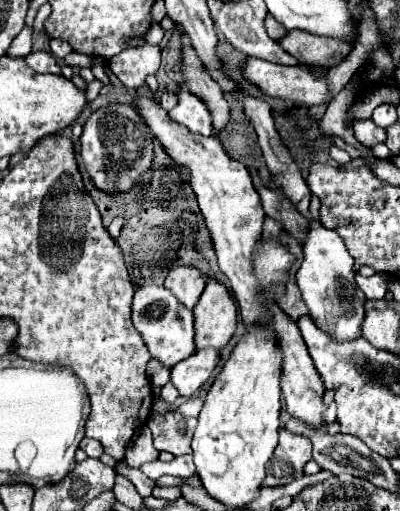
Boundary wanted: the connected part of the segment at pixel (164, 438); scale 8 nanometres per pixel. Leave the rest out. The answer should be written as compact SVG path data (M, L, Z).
M170 410L166 414L150 414L146 424L152 430L156 450L170 452L174 456L192 454L190 442L198 424L196 418L186 418L180 412Z

